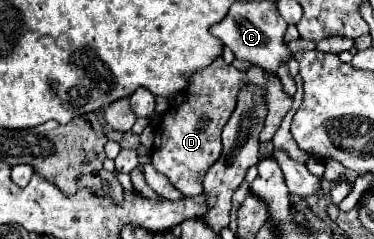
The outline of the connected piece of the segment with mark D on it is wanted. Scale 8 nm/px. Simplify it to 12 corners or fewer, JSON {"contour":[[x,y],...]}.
{"contour":[[221,57],[187,77],[155,129],[151,161],[183,195],[221,155],[239,87],[267,87],[261,143],[293,99],[277,75]]}

